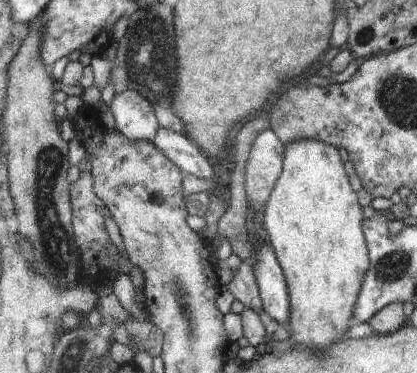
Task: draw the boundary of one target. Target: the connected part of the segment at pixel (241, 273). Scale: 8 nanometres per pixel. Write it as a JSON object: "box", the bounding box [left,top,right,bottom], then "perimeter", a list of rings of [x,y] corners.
{"box":[225,261,264,315],"perimeter":[[[243,261],[240,267],[233,271],[235,275],[229,284],[225,285],[225,288],[233,293],[234,298],[239,300],[245,309],[251,309],[258,315],[261,314],[264,308],[252,271],[251,261]]]}

